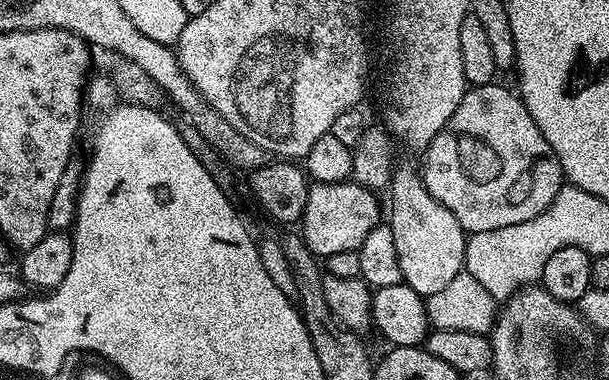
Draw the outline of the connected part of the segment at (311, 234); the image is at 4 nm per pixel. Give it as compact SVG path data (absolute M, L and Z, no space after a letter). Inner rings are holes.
M354 181L342 183L312 182L307 189L301 234L316 257L326 257L342 251L358 251L369 233L380 226L376 192Z

